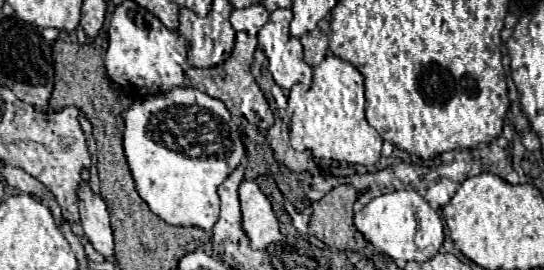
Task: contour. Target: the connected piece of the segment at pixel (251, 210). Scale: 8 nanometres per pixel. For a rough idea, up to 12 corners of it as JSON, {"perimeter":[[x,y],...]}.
{"perimeter":[[240,183],[242,227],[254,249],[282,241],[272,205]]}

